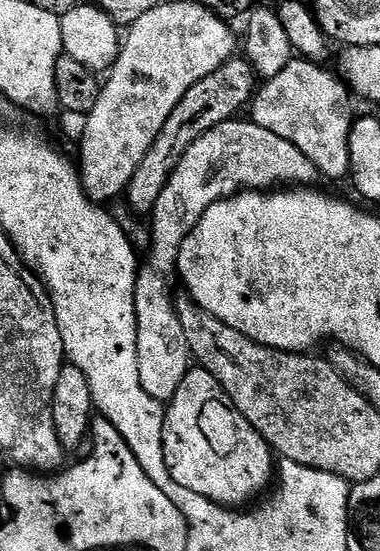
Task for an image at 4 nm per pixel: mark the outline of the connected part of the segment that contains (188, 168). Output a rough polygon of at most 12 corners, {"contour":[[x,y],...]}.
{"contour":[[253,120],[204,132],[149,219],[140,384],[168,404],[192,369],[176,316],[184,240],[212,204],[310,188],[317,168]]}

